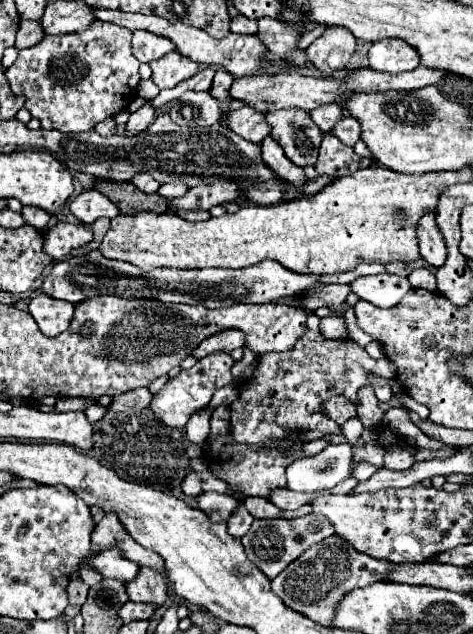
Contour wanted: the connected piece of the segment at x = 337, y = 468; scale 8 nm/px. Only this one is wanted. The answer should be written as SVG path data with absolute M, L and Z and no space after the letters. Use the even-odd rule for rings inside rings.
M350 443L327 445L321 453L301 457L287 467L287 489L301 491L301 493L313 493L313 491L321 491L321 489L331 489L349 477L355 477L357 481L367 481L375 471L377 471L375 465L353 459Z

